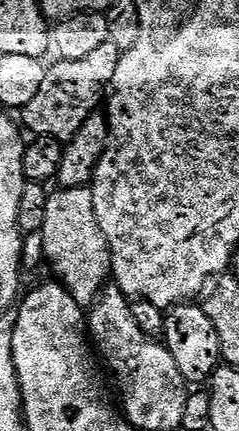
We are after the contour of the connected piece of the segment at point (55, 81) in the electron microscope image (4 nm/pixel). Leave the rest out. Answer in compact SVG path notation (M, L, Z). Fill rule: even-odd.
M106 43L85 58L76 61L59 59L56 64L51 63L44 78L44 86L40 86L36 98L21 109L20 120L25 131L43 136L46 142L73 141L90 116L99 111L98 103L101 100L103 103L121 57L122 53L115 44Z

